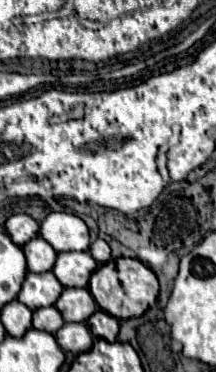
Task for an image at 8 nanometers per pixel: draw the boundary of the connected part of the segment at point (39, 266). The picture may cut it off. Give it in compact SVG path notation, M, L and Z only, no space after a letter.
M42 237L30 239L30 243L26 243L22 247L22 251L24 251L26 261L28 261L28 271L44 273L44 271L50 271L54 267L56 251Z

